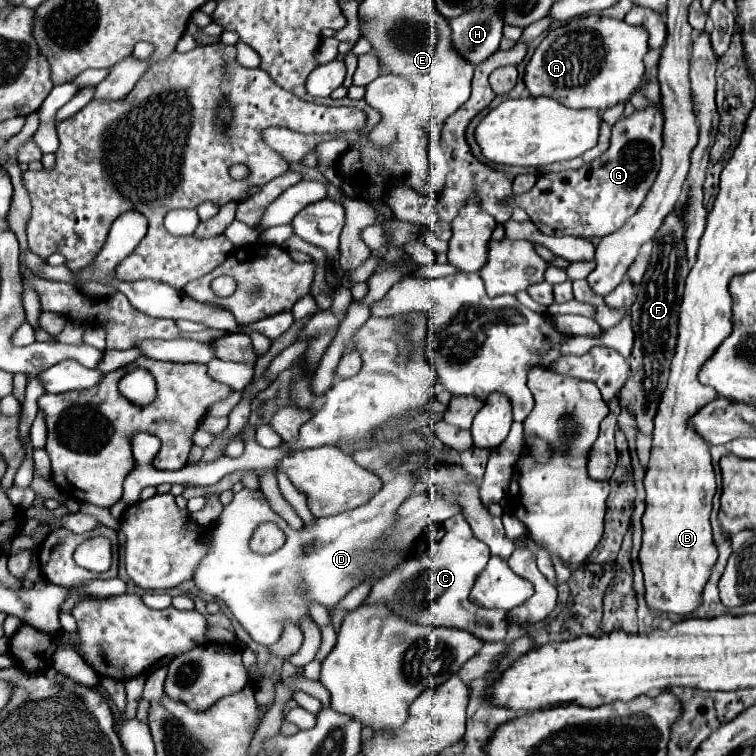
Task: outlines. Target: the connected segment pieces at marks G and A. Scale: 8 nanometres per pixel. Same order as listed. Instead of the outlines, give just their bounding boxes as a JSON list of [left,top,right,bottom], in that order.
[[509,104,661,238],[523,16,647,110]]

